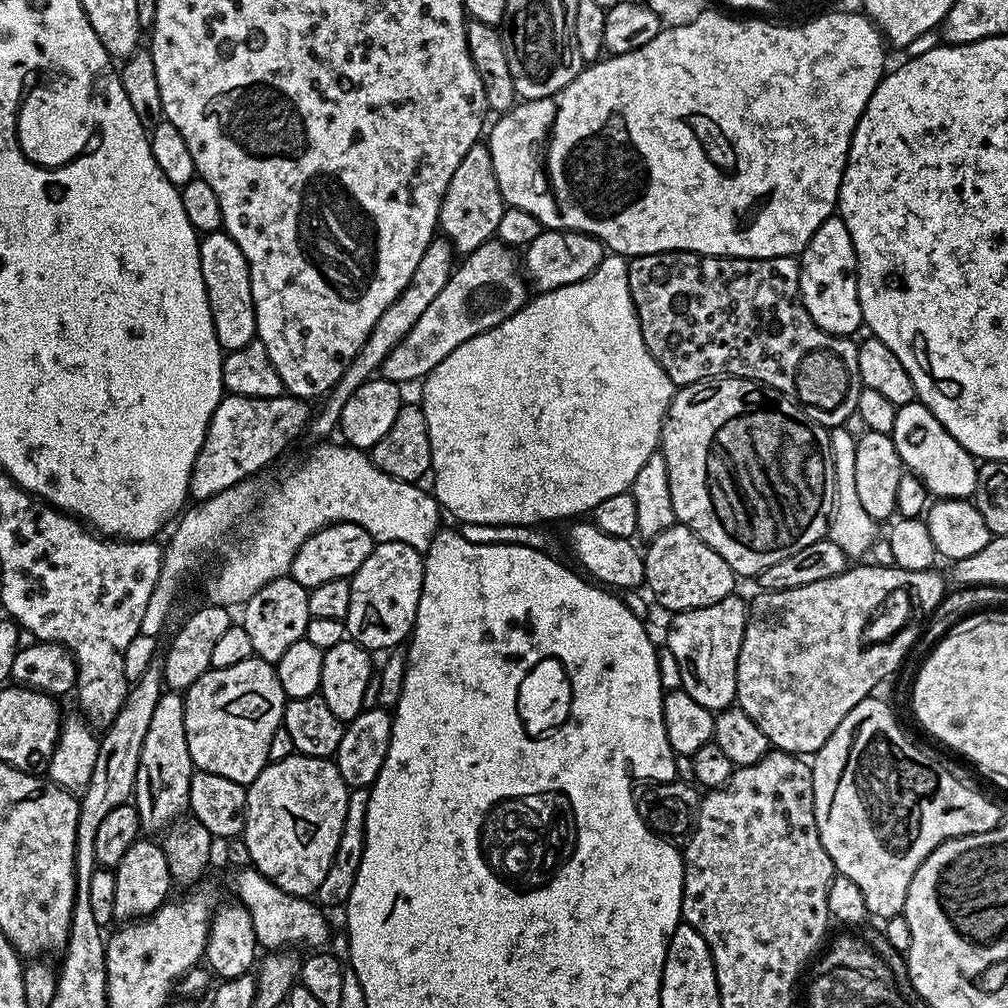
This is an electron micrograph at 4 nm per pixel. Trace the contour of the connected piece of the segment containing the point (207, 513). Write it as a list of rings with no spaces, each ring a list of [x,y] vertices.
[[[332,442],[317,443],[320,445],[297,466],[296,472],[282,477],[265,496],[263,486],[249,478],[209,500],[193,503],[193,508],[189,507],[179,517],[180,525],[173,530],[168,548],[166,544],[163,549],[164,564],[142,618],[141,636],[161,635],[184,575],[195,566],[196,559],[203,552],[210,551],[252,511],[252,517],[244,524],[244,532],[252,544],[232,544],[225,550],[224,556],[228,560],[222,561],[220,569],[208,580],[207,599],[211,603],[242,606],[254,598],[262,586],[279,576],[289,575],[294,554],[298,554],[302,542],[328,524],[357,524],[365,528],[376,542],[406,542],[406,546],[421,550],[432,545],[441,527],[442,509],[431,491],[423,492],[419,483],[386,474],[359,448],[328,443]]]

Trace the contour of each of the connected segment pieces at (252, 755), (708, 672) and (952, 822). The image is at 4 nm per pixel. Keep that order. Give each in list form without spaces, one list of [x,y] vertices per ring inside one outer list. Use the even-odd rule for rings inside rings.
[[[259,658],[243,660],[238,662],[238,666],[211,667],[206,674],[202,674],[202,678],[198,678],[198,682],[186,689],[183,697],[186,746],[190,746],[193,769],[222,774],[222,778],[230,778],[230,782],[245,786],[252,784],[269,764],[270,738],[274,738],[284,723],[286,697],[275,667]]]
[[[733,594],[710,606],[675,613],[671,617],[672,625],[668,628],[666,647],[678,662],[680,688],[690,694],[698,706],[706,706],[713,714],[736,704],[738,654],[742,650],[749,609],[749,605],[743,604],[738,596]]]
[[[869,698],[858,702],[858,706],[854,706],[854,710],[850,710],[842,722],[834,730],[832,737],[823,744],[821,748],[811,757],[812,765],[812,781],[814,782],[814,818],[818,822],[818,834],[822,838],[822,846],[826,850],[826,854],[830,854],[832,865],[836,868],[837,873],[846,878],[850,878],[850,882],[854,882],[858,886],[858,890],[862,890],[862,898],[866,902],[869,913],[874,917],[887,918],[889,916],[901,915],[904,911],[904,903],[906,902],[906,894],[910,882],[914,878],[914,874],[918,870],[918,866],[922,866],[922,862],[929,856],[938,845],[947,840],[953,840],[959,836],[969,836],[970,834],[982,834],[986,830],[994,830],[1001,824],[1002,816],[1000,816],[1000,808],[988,796],[983,796],[980,792],[975,792],[972,788],[967,788],[950,769],[944,764],[939,764],[936,760],[931,760],[922,749],[916,744],[908,741],[908,736],[902,729],[896,725],[896,716],[892,713],[892,708],[884,700],[876,700],[877,698]],[[836,768],[844,768],[840,772],[840,777],[836,780]]]

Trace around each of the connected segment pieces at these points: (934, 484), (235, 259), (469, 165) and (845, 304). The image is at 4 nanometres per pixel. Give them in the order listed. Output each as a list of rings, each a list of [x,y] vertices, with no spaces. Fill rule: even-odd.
[[[919,402],[899,405],[891,437],[901,464],[924,482],[933,497],[962,500],[975,493],[977,461],[944,429],[926,405]]]
[[[209,232],[200,240],[200,265],[202,282],[208,291],[210,314],[214,318],[214,334],[221,349],[230,353],[257,339],[256,311],[248,263],[242,250],[238,250],[238,246],[229,238],[227,232]]]
[[[487,143],[470,146],[470,150],[466,150],[466,158],[458,162],[458,170],[454,170],[454,178],[450,178],[446,194],[440,203],[438,228],[443,239],[460,254],[478,250],[478,246],[496,236],[498,222],[502,222],[505,207],[498,190],[498,178],[494,178],[494,162],[490,162]]]
[[[839,215],[829,216],[826,222],[822,222],[822,226],[818,226],[818,230],[814,230],[814,238],[810,238],[798,259],[800,300],[816,327],[826,330],[831,336],[851,337],[856,334],[852,332],[862,328],[864,315],[856,285],[856,251],[850,230],[846,230],[846,222]]]

